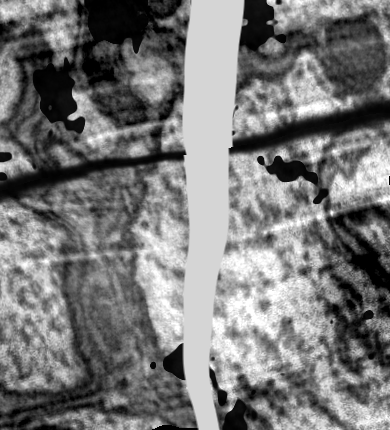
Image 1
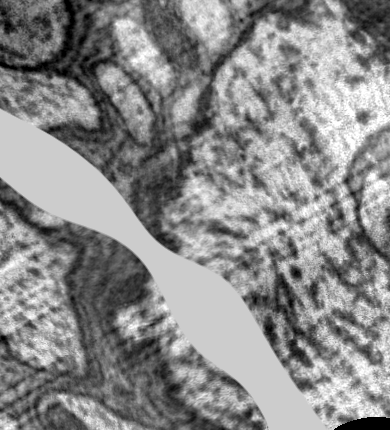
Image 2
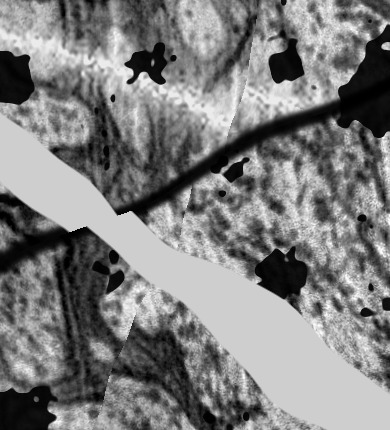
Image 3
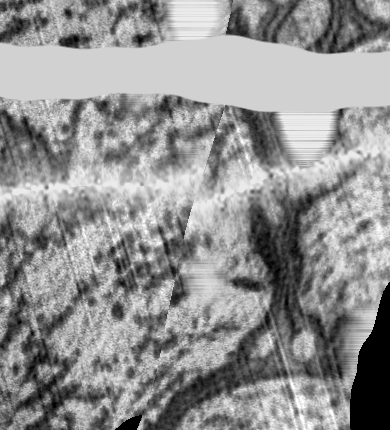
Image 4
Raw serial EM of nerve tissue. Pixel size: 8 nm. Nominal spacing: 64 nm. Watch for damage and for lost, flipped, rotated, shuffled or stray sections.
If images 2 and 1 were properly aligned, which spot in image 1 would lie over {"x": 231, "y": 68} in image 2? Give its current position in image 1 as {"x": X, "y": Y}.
{"x": 169, "y": 115}

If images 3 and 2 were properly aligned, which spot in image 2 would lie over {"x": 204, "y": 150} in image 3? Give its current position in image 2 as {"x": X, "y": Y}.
{"x": 194, "y": 115}

